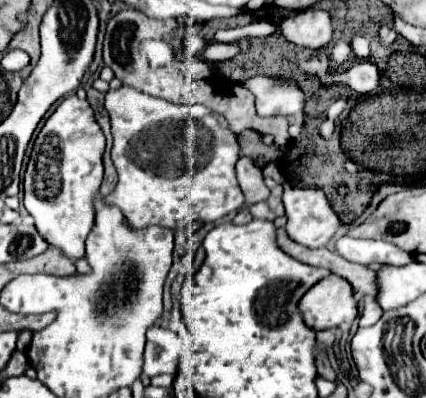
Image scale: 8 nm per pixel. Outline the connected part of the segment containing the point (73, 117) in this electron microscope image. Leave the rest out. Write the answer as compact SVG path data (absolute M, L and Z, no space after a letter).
M71 95L45 121L25 171L25 209L35 219L39 235L73 261L85 257L85 239L95 225L93 199L103 179L103 149L105 137L91 105Z

